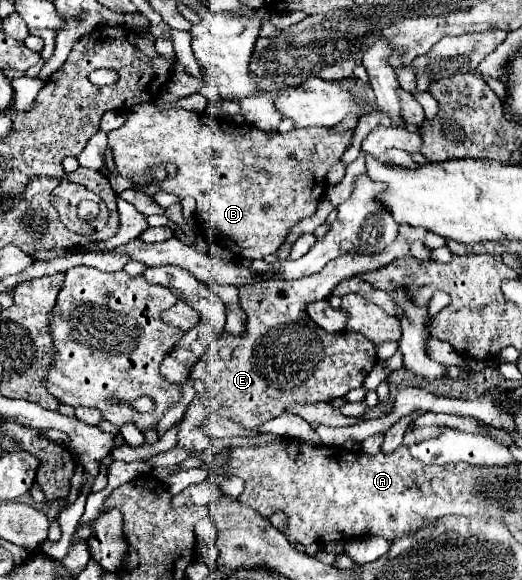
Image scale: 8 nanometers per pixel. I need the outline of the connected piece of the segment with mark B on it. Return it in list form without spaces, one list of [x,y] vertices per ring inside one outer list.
[[[151,102],[137,104],[133,110],[127,112],[127,122],[117,130],[109,132],[109,146],[115,154],[115,168],[121,176],[143,182],[145,168],[153,170],[155,164],[175,164],[177,176],[165,178],[159,186],[169,194],[175,196],[191,196],[197,202],[197,214],[205,222],[205,234],[223,238],[227,248],[237,258],[265,258],[275,254],[279,246],[287,240],[283,232],[289,236],[291,228],[307,218],[313,216],[317,210],[319,200],[326,191],[326,175],[335,162],[341,160],[343,152],[353,142],[353,130],[337,132],[335,128],[301,128],[291,132],[263,132],[255,126],[217,126],[217,124],[203,124],[197,112],[183,110],[183,108],[169,108],[159,112]]]

